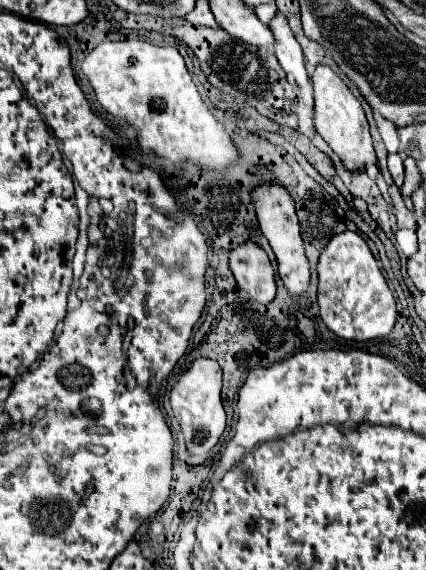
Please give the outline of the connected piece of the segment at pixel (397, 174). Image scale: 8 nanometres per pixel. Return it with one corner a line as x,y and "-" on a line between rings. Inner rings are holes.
387,155
387,163
389,163
389,173
395,181
397,187
403,185
403,159
401,155

